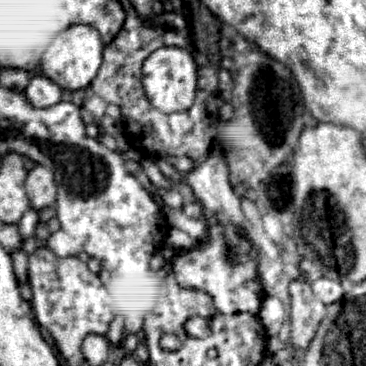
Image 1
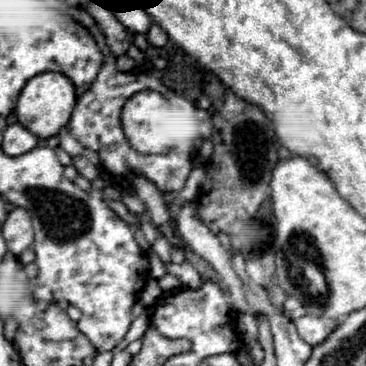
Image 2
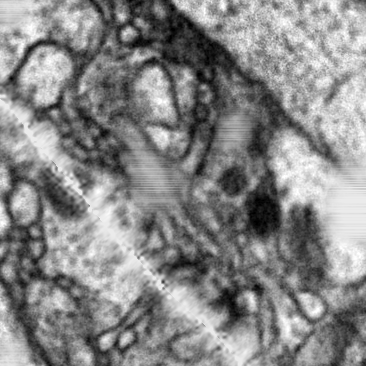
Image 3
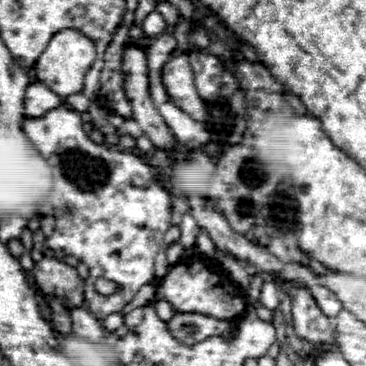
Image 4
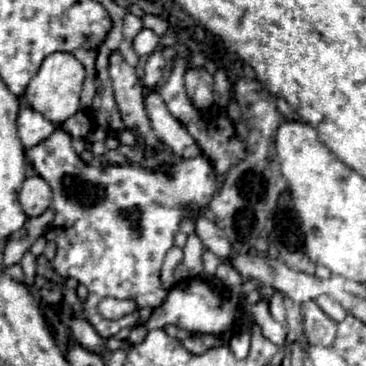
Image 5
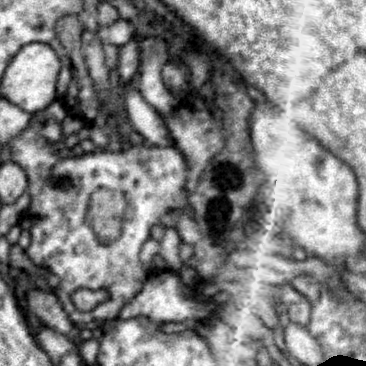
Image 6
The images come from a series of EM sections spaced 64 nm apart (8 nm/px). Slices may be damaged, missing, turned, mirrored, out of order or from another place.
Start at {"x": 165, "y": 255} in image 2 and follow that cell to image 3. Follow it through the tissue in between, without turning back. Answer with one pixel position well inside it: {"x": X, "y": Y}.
{"x": 168, "y": 230}

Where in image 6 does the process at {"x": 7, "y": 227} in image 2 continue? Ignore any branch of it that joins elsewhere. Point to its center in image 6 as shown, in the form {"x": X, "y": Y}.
{"x": 12, "y": 182}

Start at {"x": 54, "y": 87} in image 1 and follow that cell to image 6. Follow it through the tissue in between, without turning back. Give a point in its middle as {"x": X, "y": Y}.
{"x": 9, "y": 121}

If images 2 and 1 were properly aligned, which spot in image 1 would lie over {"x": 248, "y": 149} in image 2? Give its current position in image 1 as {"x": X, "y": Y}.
{"x": 271, "y": 109}

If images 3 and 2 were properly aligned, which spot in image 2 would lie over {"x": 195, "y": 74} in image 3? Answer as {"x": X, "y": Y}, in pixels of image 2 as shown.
{"x": 191, "y": 102}

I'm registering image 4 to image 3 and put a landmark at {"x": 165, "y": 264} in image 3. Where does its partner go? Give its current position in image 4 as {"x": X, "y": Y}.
{"x": 185, "y": 252}

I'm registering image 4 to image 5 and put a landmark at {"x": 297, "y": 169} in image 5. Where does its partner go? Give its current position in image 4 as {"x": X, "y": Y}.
{"x": 299, "y": 157}

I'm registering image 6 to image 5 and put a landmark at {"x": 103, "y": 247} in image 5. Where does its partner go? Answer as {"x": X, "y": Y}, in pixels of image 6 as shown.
{"x": 77, "y": 237}

